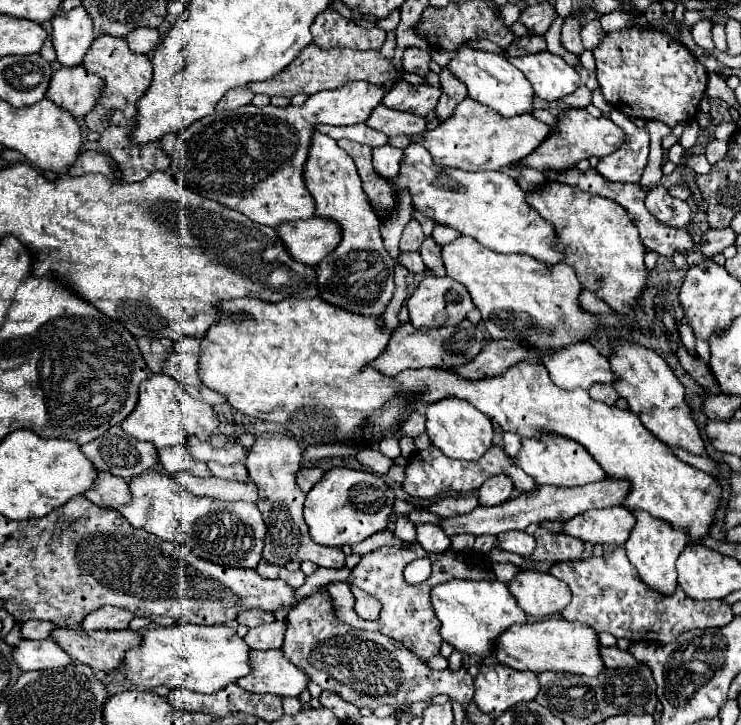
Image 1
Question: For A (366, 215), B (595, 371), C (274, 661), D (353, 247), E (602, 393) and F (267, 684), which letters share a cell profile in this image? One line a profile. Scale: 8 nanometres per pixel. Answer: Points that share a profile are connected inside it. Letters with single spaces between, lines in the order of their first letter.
A D
B
C F
E

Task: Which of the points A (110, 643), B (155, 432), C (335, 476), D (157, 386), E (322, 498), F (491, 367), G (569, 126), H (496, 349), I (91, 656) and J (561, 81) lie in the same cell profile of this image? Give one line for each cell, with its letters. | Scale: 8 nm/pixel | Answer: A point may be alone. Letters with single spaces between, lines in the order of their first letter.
A I
B D
C E
F H
G
J

